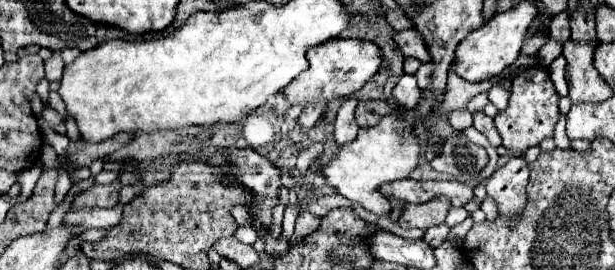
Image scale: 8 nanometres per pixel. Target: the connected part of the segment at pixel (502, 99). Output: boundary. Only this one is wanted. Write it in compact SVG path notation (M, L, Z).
M495 85L487 94L489 101L491 101L499 111L504 110L507 107L510 93L504 86Z

